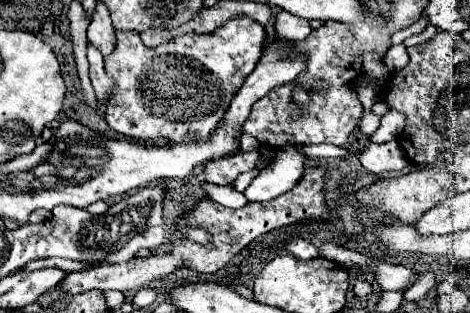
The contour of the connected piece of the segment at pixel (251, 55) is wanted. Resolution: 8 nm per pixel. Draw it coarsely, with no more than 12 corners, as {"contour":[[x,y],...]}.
{"contour":[[237,17],[147,49],[117,31],[105,119],[203,141],[263,51]]}

